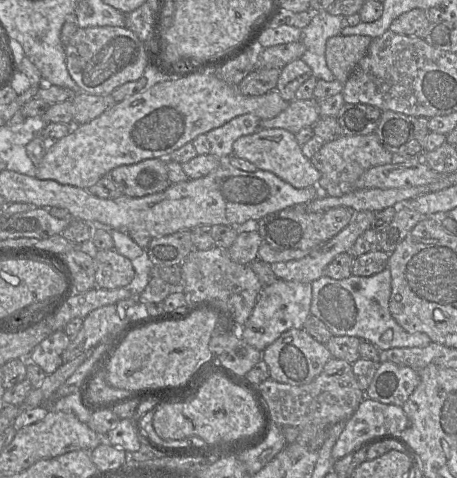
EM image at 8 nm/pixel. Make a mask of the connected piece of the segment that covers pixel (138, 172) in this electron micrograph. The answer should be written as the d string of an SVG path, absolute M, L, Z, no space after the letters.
M151 158L114 168L110 175L124 195L143 197L162 192L170 186L167 159Z

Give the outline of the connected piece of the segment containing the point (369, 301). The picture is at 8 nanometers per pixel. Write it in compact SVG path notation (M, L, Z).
M389 267L369 277L351 275L336 280L326 275L312 283L311 314L318 317L334 336L354 336L374 344L380 351L392 348L426 347L432 341L425 333L409 333L391 315Z

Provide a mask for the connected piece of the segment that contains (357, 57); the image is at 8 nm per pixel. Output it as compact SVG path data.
M342 34L327 40L325 59L337 81L344 84L348 80L359 61L365 56L371 40L368 36Z

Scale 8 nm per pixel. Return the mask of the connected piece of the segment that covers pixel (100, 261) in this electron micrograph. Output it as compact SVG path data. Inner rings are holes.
M114 249L92 250L95 261L96 287L117 289L128 286L134 278L135 271L131 260Z

